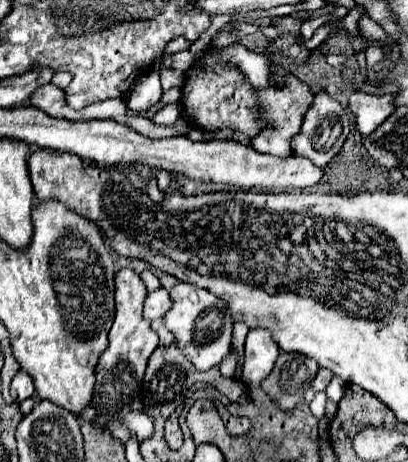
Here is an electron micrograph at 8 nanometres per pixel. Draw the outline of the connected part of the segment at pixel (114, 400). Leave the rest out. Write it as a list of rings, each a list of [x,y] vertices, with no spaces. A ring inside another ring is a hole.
[[[120,270],[114,278],[116,282],[116,318],[108,334],[108,348],[100,354],[96,366],[96,386],[92,408],[96,410],[94,424],[110,430],[118,442],[126,444],[130,438],[138,442],[154,434],[154,418],[146,414],[140,386],[148,366],[150,354],[158,346],[158,336],[152,332],[150,322],[142,318],[142,304],[146,298],[146,288],[134,270]]]

